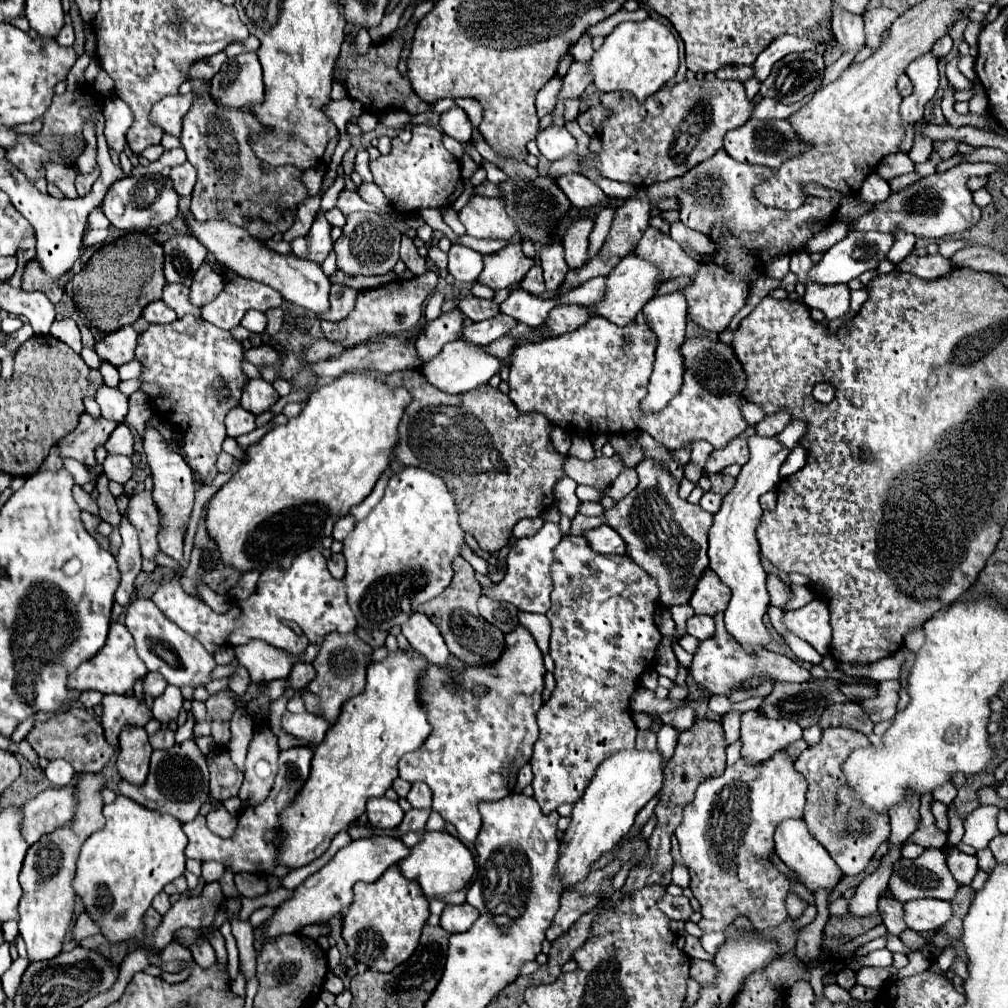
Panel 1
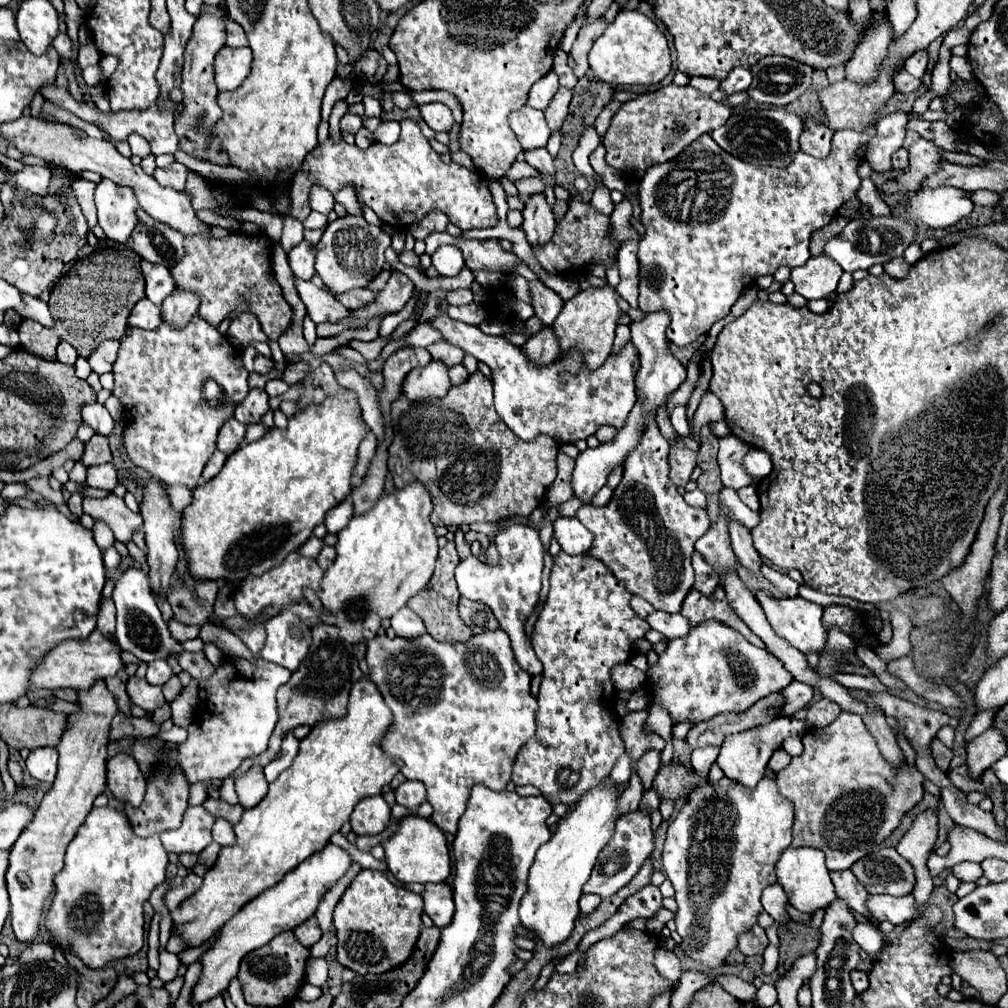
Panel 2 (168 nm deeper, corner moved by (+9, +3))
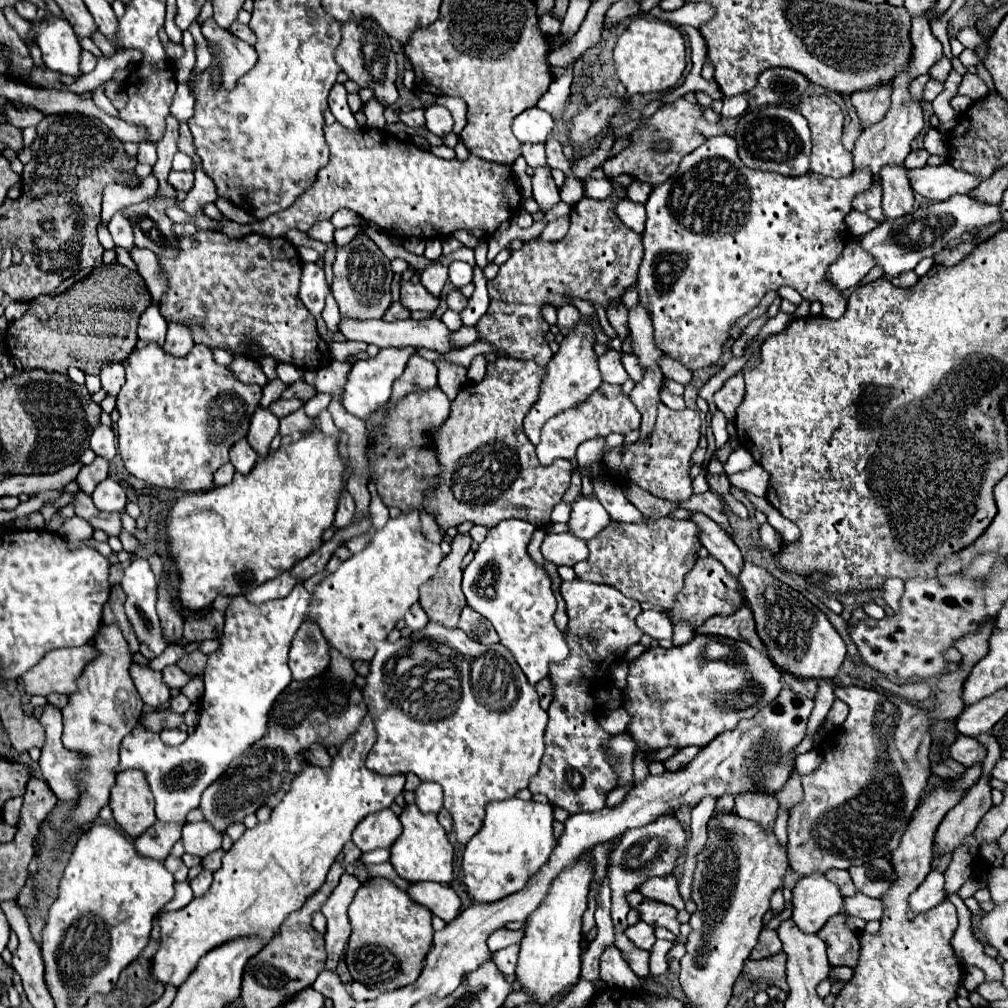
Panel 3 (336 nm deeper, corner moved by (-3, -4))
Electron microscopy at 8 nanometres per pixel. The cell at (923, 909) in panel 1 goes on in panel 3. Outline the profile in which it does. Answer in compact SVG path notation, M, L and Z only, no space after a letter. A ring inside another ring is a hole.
M857 893L853 897L845 897L843 911L853 917L861 917L863 921L871 921L871 919L881 919L883 903L879 899L871 899L865 897L863 893Z

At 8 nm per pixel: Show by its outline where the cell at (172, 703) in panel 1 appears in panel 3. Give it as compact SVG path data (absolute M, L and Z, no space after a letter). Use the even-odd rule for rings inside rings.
M131 663L129 673L143 703L151 707L163 707L169 701L169 687L165 687L161 671L153 671L139 663Z

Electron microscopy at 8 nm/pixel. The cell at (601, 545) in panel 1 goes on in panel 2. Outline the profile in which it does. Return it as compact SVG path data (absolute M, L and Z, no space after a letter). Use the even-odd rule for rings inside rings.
M559 518L553 524L553 536L567 554L585 554L593 544L593 534L577 518Z

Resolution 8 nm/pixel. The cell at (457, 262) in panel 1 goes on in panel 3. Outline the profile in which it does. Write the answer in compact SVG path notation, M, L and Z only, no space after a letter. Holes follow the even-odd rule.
M453 261L449 265L449 281L455 287L463 287L463 285L471 283L471 279L473 279L473 267L467 265L465 261Z

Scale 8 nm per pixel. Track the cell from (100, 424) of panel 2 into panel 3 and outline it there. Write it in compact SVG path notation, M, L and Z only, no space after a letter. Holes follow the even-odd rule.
M99 425L93 435L91 435L91 449L95 451L97 457L111 461L117 453L117 437L111 427Z

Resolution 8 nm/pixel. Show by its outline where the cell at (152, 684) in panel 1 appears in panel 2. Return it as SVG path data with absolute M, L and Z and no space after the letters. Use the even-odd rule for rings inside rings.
M157 660L157 662L149 662L147 666L147 676L145 680L149 684L157 684L157 686L163 686L167 680L171 678L171 668L165 660Z

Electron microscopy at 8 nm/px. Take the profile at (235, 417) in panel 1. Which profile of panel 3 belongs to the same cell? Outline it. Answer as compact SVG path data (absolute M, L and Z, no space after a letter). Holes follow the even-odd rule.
M241 439L237 445L231 447L231 465L235 467L237 473L247 475L255 463L257 463L257 453L251 449L251 445L247 443L247 439Z

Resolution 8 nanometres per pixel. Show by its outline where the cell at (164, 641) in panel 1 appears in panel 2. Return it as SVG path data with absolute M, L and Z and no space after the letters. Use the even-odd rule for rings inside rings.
M131 568L127 570L115 584L113 590L113 600L117 606L117 642L121 646L121 650L131 652L133 656L137 656L141 662L153 662L153 660L167 660L169 656L179 656L183 654L183 646L181 642L177 642L171 634L169 628L161 616L161 610L155 604L155 598L151 594L151 586L149 580L145 576L143 570L139 568Z

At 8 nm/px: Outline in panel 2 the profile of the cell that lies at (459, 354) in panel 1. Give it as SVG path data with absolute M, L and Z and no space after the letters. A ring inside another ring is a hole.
M433 360L425 368L415 368L403 382L405 394L411 400L423 400L427 396L443 398L449 392L449 386L453 386L449 378L449 366L441 360Z

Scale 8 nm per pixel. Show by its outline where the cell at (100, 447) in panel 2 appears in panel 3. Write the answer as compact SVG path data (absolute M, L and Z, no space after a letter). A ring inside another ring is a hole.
M97 457L91 465L83 467L83 469L79 471L79 475L75 477L79 489L81 489L83 493L91 495L91 493L95 491L95 487L107 477L107 469L109 469L109 463L107 463L105 459L101 459L101 457Z

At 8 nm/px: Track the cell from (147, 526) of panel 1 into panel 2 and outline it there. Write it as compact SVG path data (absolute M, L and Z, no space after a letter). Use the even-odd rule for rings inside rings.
M109 494L107 498L85 498L83 510L91 514L95 520L103 520L115 534L115 540L127 544L131 542L133 534L141 528L143 518L137 512L131 512L123 498L117 498L115 494Z

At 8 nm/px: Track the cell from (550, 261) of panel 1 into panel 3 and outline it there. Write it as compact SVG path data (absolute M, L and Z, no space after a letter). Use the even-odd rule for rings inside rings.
M537 167L533 173L533 199L547 209L551 209L559 201L559 191L551 177L549 167Z

